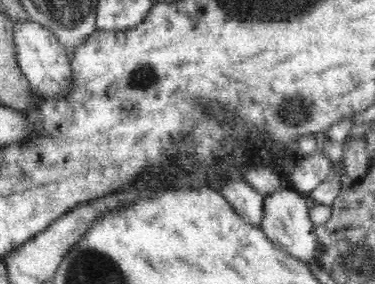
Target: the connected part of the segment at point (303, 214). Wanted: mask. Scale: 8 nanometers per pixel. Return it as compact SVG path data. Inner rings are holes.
M278 189L263 196L263 215L259 226L274 245L280 247L280 250L298 257L306 264L312 260L317 262L315 256L317 236L315 226L308 216L310 209L307 195L292 189Z

